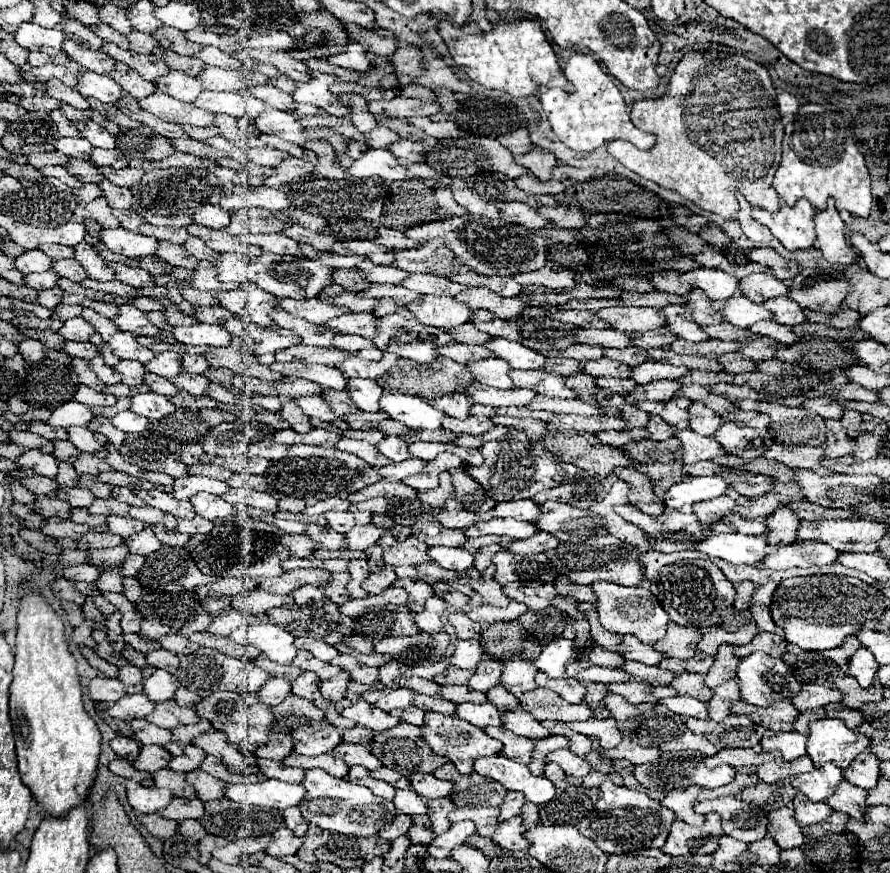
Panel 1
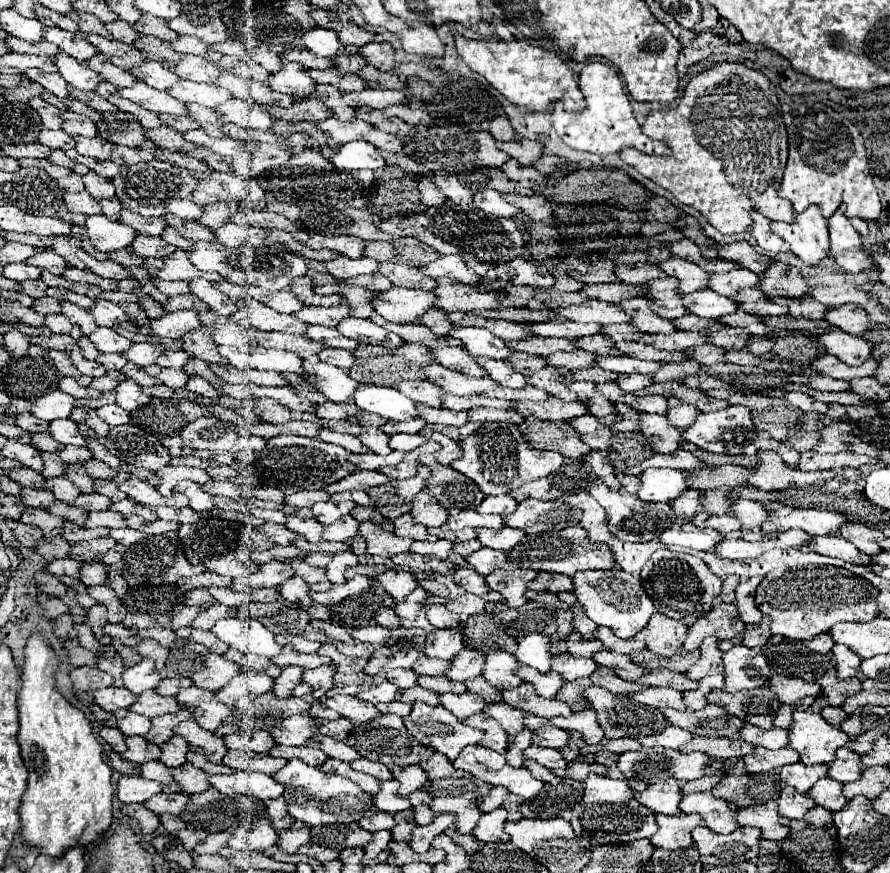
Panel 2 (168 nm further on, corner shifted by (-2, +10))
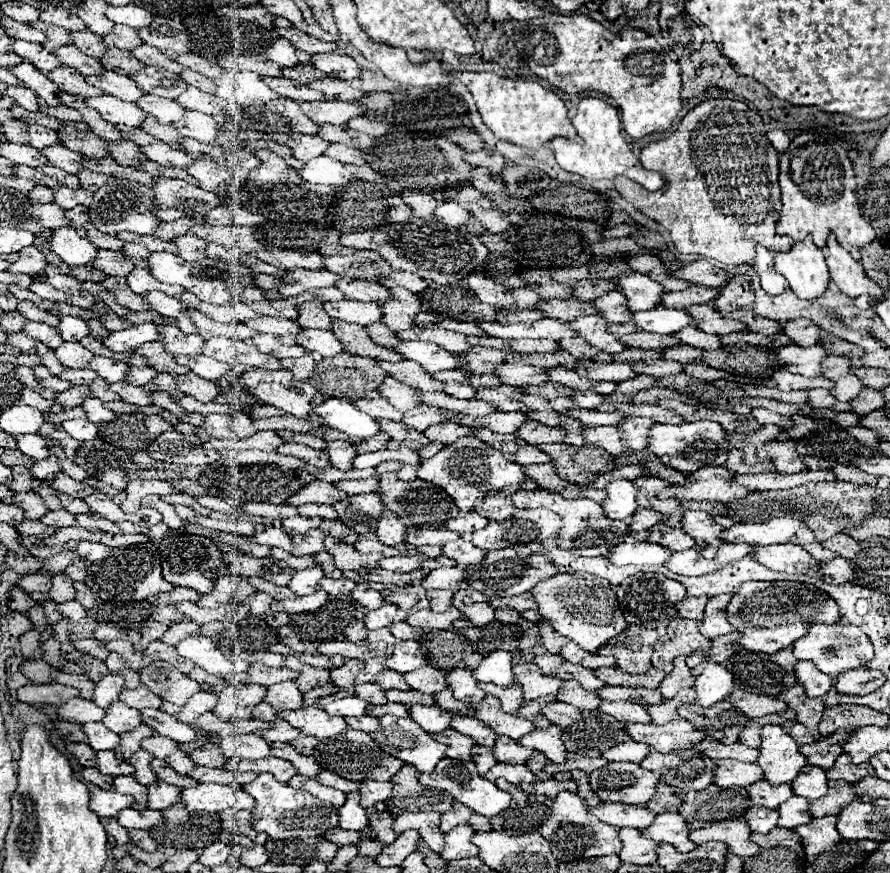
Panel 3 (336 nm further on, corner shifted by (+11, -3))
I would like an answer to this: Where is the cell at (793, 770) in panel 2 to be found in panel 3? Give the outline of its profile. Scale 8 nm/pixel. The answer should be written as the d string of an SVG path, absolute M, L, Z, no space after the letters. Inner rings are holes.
M756 781L748 787L748 797L756 807L776 809L782 801L792 797L790 785L770 785L766 781Z

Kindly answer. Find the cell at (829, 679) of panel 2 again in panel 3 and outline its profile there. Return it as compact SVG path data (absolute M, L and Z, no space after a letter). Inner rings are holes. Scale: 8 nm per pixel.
M800 685L788 687L776 699L784 701L796 713L796 721L798 723L804 723L804 727L808 727L808 729L816 729L818 727L818 723L822 719L822 713L824 713L822 699L808 699Z

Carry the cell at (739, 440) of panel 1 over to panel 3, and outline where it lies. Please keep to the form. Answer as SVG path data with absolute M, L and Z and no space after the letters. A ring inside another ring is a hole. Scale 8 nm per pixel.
M694 421L694 423L680 423L680 425L652 425L652 431L648 433L648 449L664 465L690 475L700 467L722 465L728 457L730 445L726 441L726 431L718 423Z

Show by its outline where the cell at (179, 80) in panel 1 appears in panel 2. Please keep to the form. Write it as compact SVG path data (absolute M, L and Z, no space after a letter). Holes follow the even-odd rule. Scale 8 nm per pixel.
M145 62L139 68L131 70L139 80L145 84L157 88L157 90L169 90L173 84L177 84L181 78L161 62Z

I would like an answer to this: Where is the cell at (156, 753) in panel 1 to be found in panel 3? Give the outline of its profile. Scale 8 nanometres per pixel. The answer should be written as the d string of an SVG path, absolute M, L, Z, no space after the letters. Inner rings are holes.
M98 751L96 753L96 769L100 773L118 777L118 775L132 775L134 767L130 767L126 761L118 761L114 757L114 751Z

